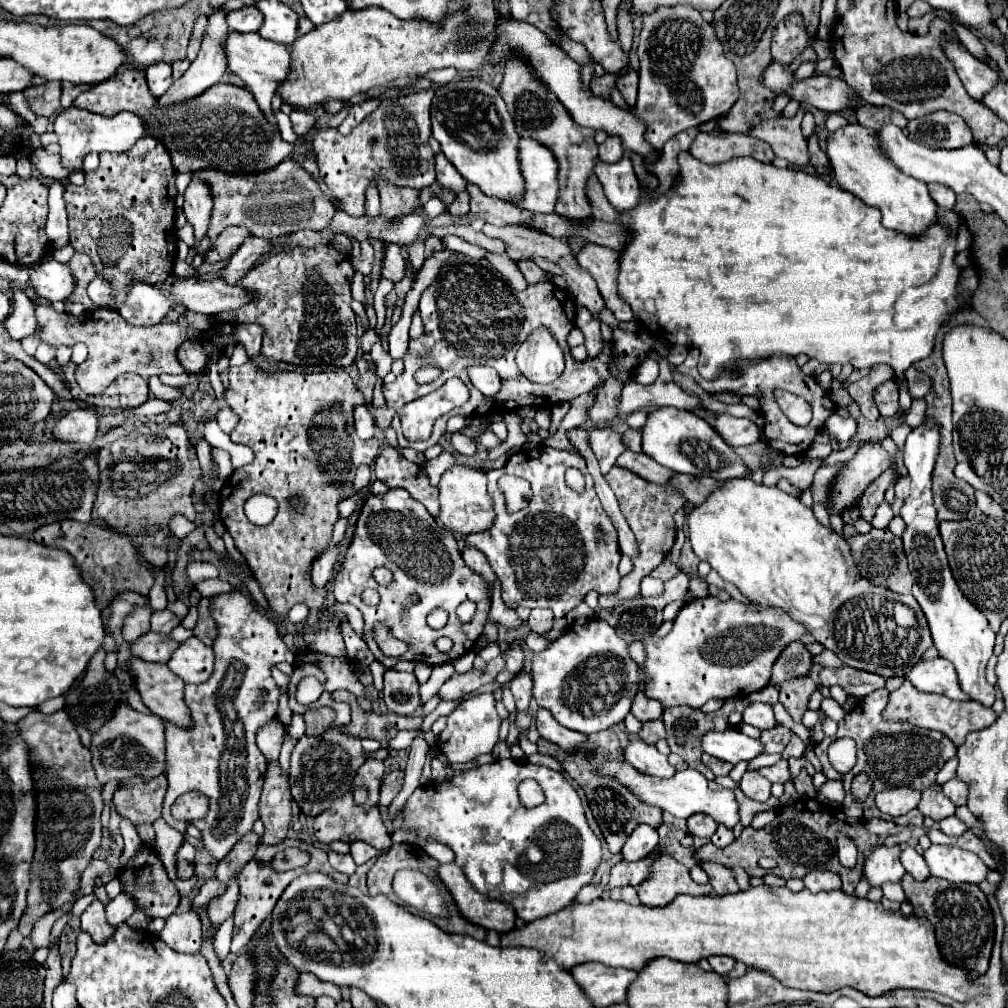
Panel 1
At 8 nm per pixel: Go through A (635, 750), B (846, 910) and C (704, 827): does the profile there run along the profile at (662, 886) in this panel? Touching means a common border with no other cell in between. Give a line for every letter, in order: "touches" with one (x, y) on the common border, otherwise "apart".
A: apart
B: touches (673, 898)
C: apart

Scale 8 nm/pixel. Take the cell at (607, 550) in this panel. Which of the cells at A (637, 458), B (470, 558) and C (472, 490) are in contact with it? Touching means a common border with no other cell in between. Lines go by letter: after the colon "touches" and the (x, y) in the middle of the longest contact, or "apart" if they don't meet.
A: apart
B: touches (486, 558)
C: touches (492, 508)

